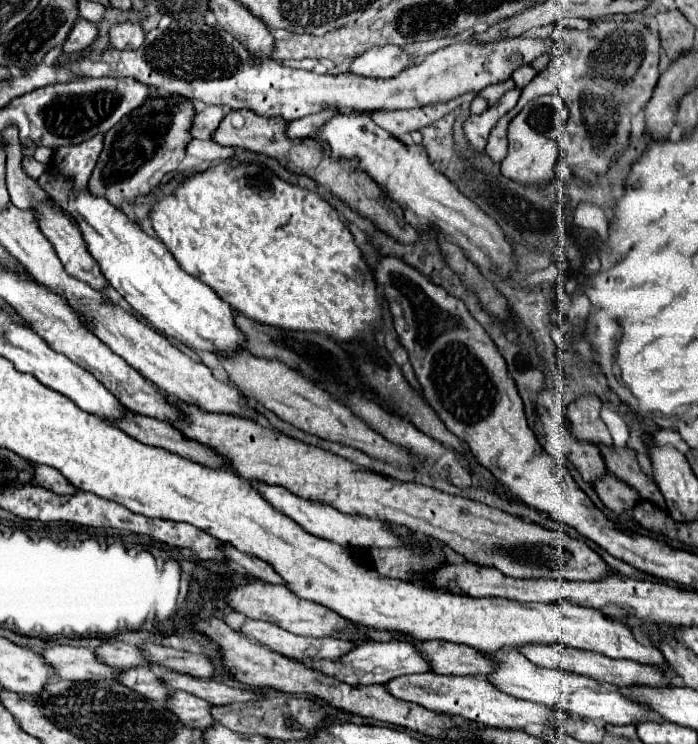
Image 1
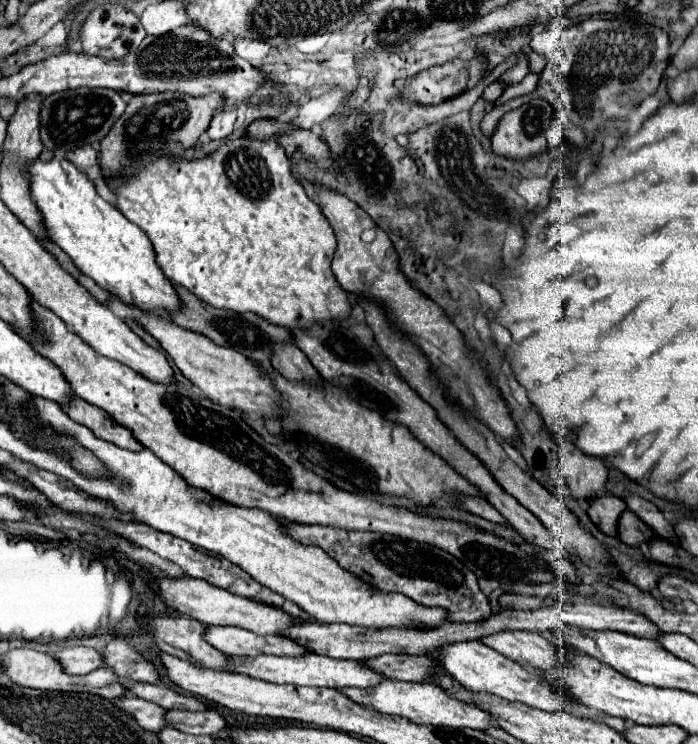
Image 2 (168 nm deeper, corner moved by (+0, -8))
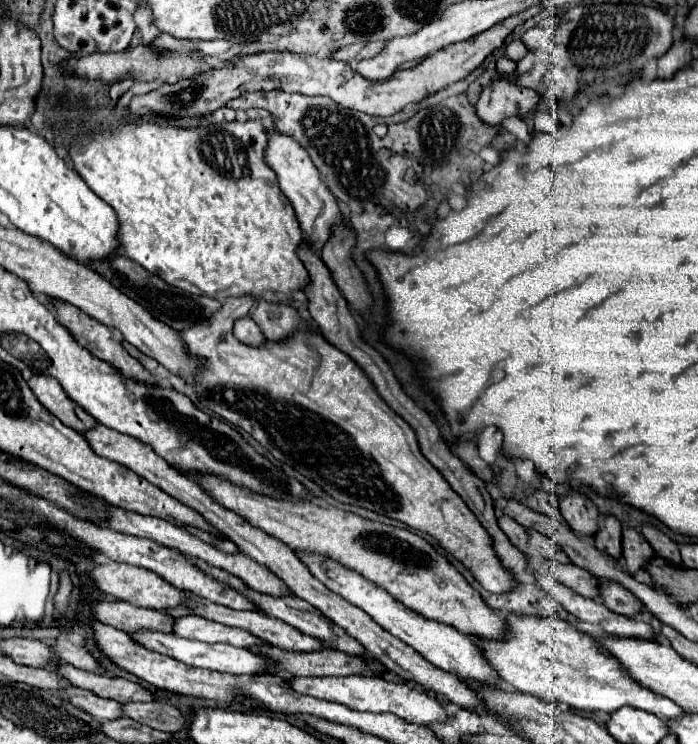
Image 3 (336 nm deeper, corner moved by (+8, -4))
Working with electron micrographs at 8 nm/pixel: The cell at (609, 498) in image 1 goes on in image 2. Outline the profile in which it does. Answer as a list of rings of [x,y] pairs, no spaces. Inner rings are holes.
[[[625,510],[619,516],[619,524],[617,524],[617,534],[619,538],[629,544],[629,546],[639,546],[643,540],[649,540],[653,536],[653,530],[633,512]]]

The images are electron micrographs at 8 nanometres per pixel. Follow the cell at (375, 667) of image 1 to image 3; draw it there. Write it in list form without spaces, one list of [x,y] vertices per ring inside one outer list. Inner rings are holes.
[[[139,630],[135,634],[131,634],[131,638],[151,650],[151,652],[159,652],[165,656],[171,656],[187,666],[197,666],[197,668],[207,668],[207,670],[215,670],[215,672],[227,672],[227,674],[263,674],[269,668],[269,662],[259,656],[249,652],[247,648],[235,648],[231,644],[207,644],[207,642],[199,642],[199,640],[187,640],[175,634],[165,634],[165,632],[151,632],[151,630]]]

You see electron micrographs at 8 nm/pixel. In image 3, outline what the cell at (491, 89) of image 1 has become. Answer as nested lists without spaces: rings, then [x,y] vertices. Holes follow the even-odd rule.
[[[519,38],[511,40],[511,42],[505,46],[505,56],[511,58],[511,60],[515,60],[515,62],[519,62],[525,54],[527,54],[527,46],[525,46],[523,40],[519,40]]]

